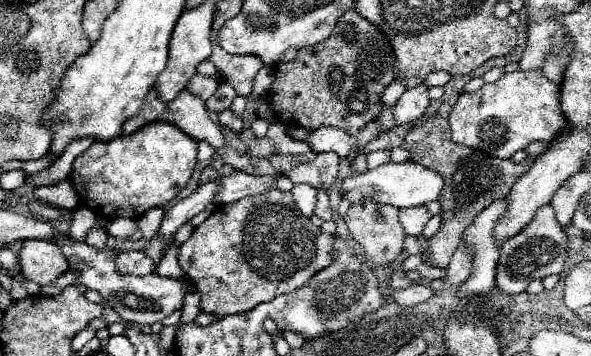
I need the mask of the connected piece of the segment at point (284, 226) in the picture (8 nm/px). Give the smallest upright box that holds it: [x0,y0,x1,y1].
[179,189,335,319]

